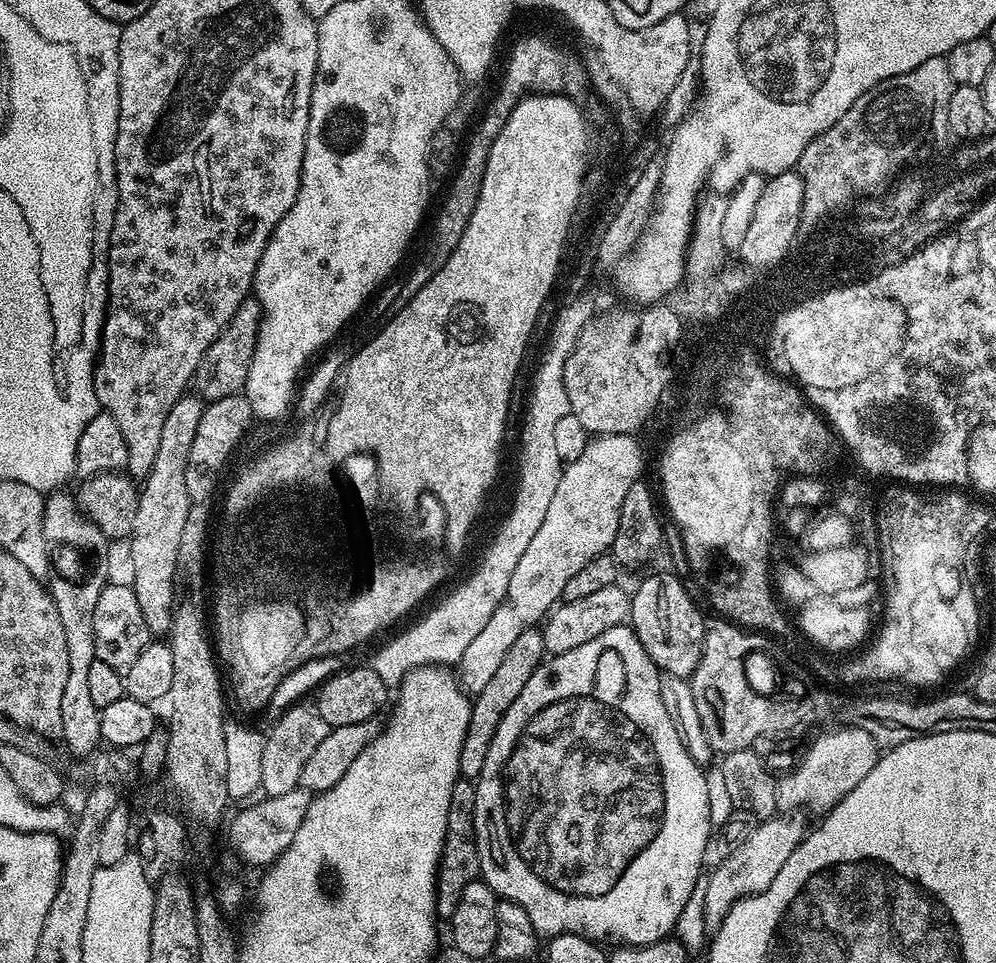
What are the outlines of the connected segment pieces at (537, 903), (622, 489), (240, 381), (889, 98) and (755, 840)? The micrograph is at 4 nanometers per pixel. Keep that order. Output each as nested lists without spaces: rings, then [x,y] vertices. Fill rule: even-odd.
[[[627,623],[619,624],[610,630],[606,630],[598,638],[590,638],[590,642],[582,642],[582,646],[574,646],[574,650],[566,650],[566,654],[548,656],[544,663],[538,666],[538,670],[534,670],[534,674],[530,674],[530,682],[526,682],[525,688],[522,689],[522,694],[518,694],[518,698],[514,698],[514,706],[510,706],[510,710],[506,710],[502,722],[498,722],[498,730],[494,734],[494,742],[490,742],[490,751],[486,753],[486,762],[482,766],[482,774],[475,781],[476,805],[472,811],[472,817],[474,818],[474,830],[476,831],[478,858],[480,859],[480,876],[484,883],[489,884],[494,889],[497,897],[513,900],[515,904],[522,906],[522,910],[526,910],[526,914],[530,914],[530,922],[534,922],[534,930],[541,937],[551,938],[569,932],[575,936],[585,936],[593,942],[613,940],[613,945],[616,946],[653,944],[673,935],[672,927],[679,922],[680,915],[684,912],[684,907],[691,902],[692,891],[695,888],[697,891],[698,885],[701,883],[702,872],[700,876],[700,867],[706,864],[708,840],[714,831],[710,818],[710,801],[707,798],[706,772],[701,765],[694,762],[694,758],[690,758],[690,754],[686,750],[678,730],[674,730],[674,722],[662,702],[662,694],[660,693],[661,675],[660,669],[656,667],[656,663],[644,649],[634,629]]]
[[[597,435],[584,445],[582,454],[571,462],[563,465],[561,481],[550,501],[546,518],[542,522],[538,534],[531,539],[530,546],[519,559],[514,574],[510,577],[509,589],[505,599],[497,606],[486,626],[471,639],[470,646],[462,654],[459,663],[458,679],[465,692],[475,694],[482,691],[490,683],[490,677],[498,671],[498,666],[506,658],[510,646],[527,628],[537,627],[548,613],[561,603],[566,590],[566,578],[582,570],[592,556],[605,555],[614,542],[614,534],[618,530],[618,514],[622,510],[622,502],[626,498],[626,490],[641,479],[640,471],[644,468],[644,456],[640,453],[640,444],[635,435]]]
[[[254,298],[244,300],[238,306],[238,310],[234,310],[234,318],[230,318],[230,322],[218,334],[218,338],[214,338],[206,354],[202,354],[202,362],[198,362],[198,370],[194,377],[194,392],[201,400],[211,402],[243,393],[246,374],[254,358],[260,318],[259,302]]]
[[[935,56],[934,58],[926,58],[926,62],[922,62],[922,66],[914,66],[914,70],[910,70],[906,74],[898,74],[894,78],[886,78],[880,81],[879,84],[874,85],[870,90],[866,90],[866,94],[862,94],[862,98],[858,98],[858,102],[854,102],[854,106],[850,106],[850,110],[846,110],[846,114],[842,114],[842,118],[838,118],[838,122],[834,122],[834,126],[830,126],[822,134],[818,134],[818,138],[814,138],[814,142],[810,142],[810,146],[806,146],[806,150],[802,150],[802,158],[798,165],[798,171],[804,186],[804,205],[802,206],[800,227],[818,227],[823,225],[829,219],[827,216],[832,216],[835,212],[842,211],[851,200],[856,202],[861,198],[879,197],[885,190],[892,188],[894,181],[904,172],[902,171],[903,168],[908,168],[911,164],[918,163],[919,160],[930,159],[932,151],[944,139],[949,139],[950,136],[948,114],[950,111],[950,94],[953,87],[954,85],[950,78],[950,66],[947,59],[942,56]]]
[[[800,810],[785,811],[783,814],[770,816],[766,820],[759,821],[754,834],[750,834],[750,838],[746,838],[746,842],[742,842],[742,846],[738,846],[738,850],[734,850],[734,854],[730,854],[730,858],[719,861],[713,867],[716,869],[709,876],[707,873],[706,879],[702,884],[702,892],[704,888],[704,924],[709,930],[719,928],[728,911],[738,901],[744,900],[747,896],[764,892],[766,886],[770,886],[770,882],[774,882],[774,878],[778,878],[778,870],[782,870],[782,866],[786,866],[790,854],[794,854],[794,850],[804,841],[805,835],[809,831],[810,824],[804,821],[804,814]]]

